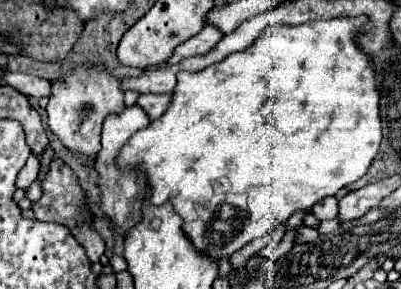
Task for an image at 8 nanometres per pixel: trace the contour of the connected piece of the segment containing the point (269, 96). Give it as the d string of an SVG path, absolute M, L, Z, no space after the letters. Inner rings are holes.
M339 17L329 21L311 21L301 25L287 25L279 23L273 27L267 27L261 31L261 35L249 45L247 49L239 53L227 55L223 61L213 63L197 73L179 73L177 87L173 93L173 101L169 109L155 121L151 121L145 129L139 129L131 135L131 139L125 143L123 151L119 153L119 165L123 167L141 167L147 173L147 183L153 189L151 203L161 205L167 199L173 199L175 211L183 217L185 235L191 237L195 249L207 251L207 255L213 255L213 259L229 257L231 253L239 251L245 243L267 235L277 223L287 221L295 211L299 209L311 209L317 201L335 195L339 189L351 185L359 177L363 177L375 159L383 133L381 133L381 115L379 115L379 87L375 83L375 63L361 49L357 43L359 35L363 33L363 27L367 25L367 17ZM221 205L231 205L235 209L219 209Z

